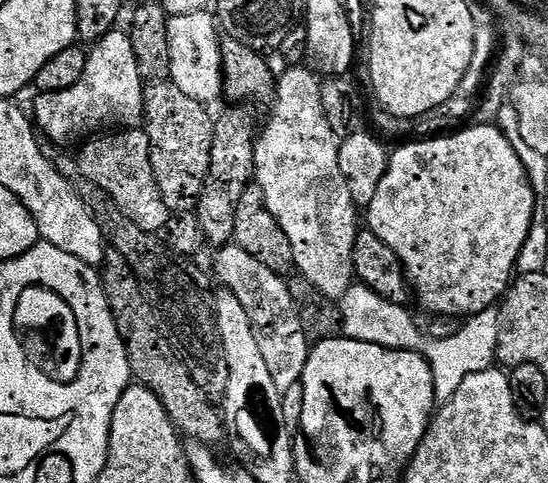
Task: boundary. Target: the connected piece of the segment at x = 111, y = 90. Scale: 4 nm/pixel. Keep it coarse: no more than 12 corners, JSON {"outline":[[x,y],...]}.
{"outline":[[129,35],[89,49],[76,86],[35,97],[54,144],[141,129],[144,81]]}

